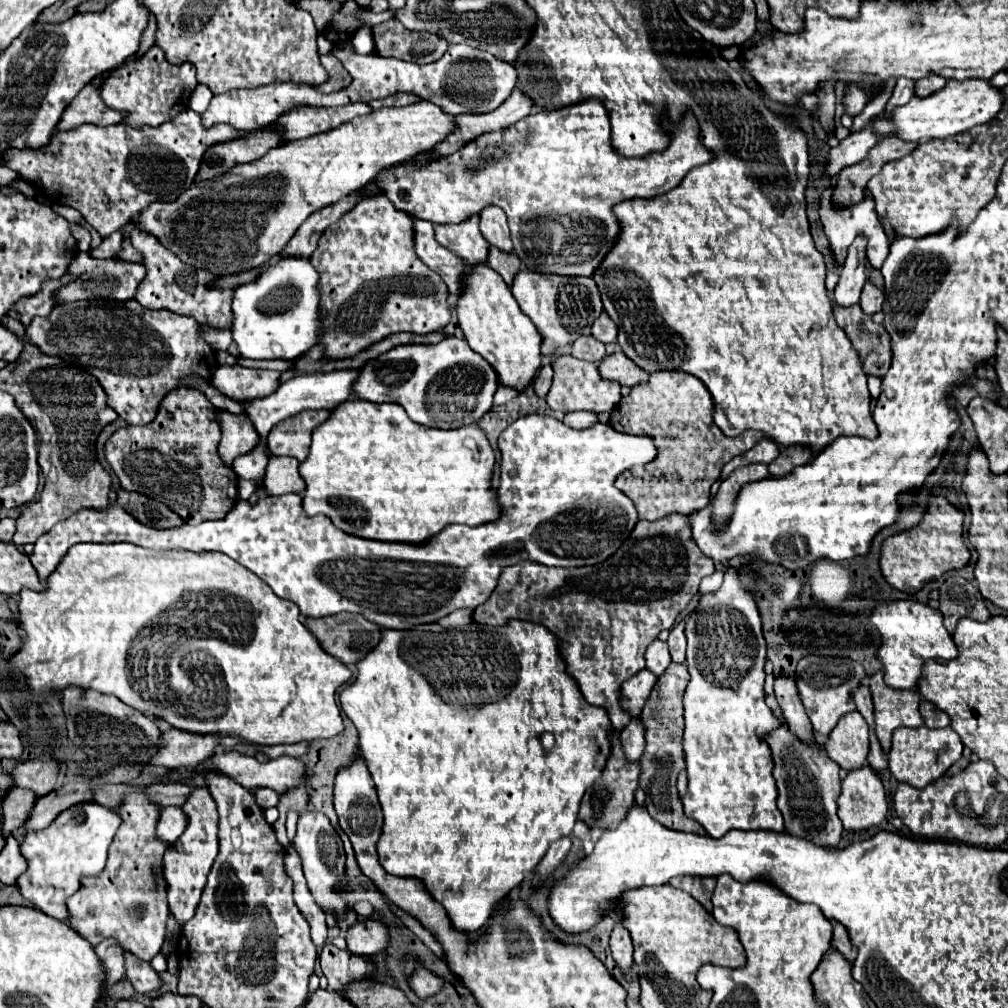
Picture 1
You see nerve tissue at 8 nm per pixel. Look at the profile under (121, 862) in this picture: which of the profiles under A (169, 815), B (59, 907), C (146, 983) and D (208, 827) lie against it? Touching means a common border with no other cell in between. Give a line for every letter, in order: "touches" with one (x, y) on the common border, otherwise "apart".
A: touches (155, 829)
B: touches (100, 871)
C: touches (136, 955)
D: touches (165, 879)

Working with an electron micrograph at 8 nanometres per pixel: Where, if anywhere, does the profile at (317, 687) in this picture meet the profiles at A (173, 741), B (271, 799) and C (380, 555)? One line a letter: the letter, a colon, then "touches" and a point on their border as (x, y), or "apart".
A: touches (194, 733)
B: apart
C: touches (192, 552)

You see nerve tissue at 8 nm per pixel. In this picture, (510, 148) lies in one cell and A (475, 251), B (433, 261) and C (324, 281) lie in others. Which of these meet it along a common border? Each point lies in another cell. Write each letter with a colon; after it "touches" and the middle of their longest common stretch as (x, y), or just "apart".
A: touches (456, 222)
B: touches (423, 218)
C: touches (394, 205)

